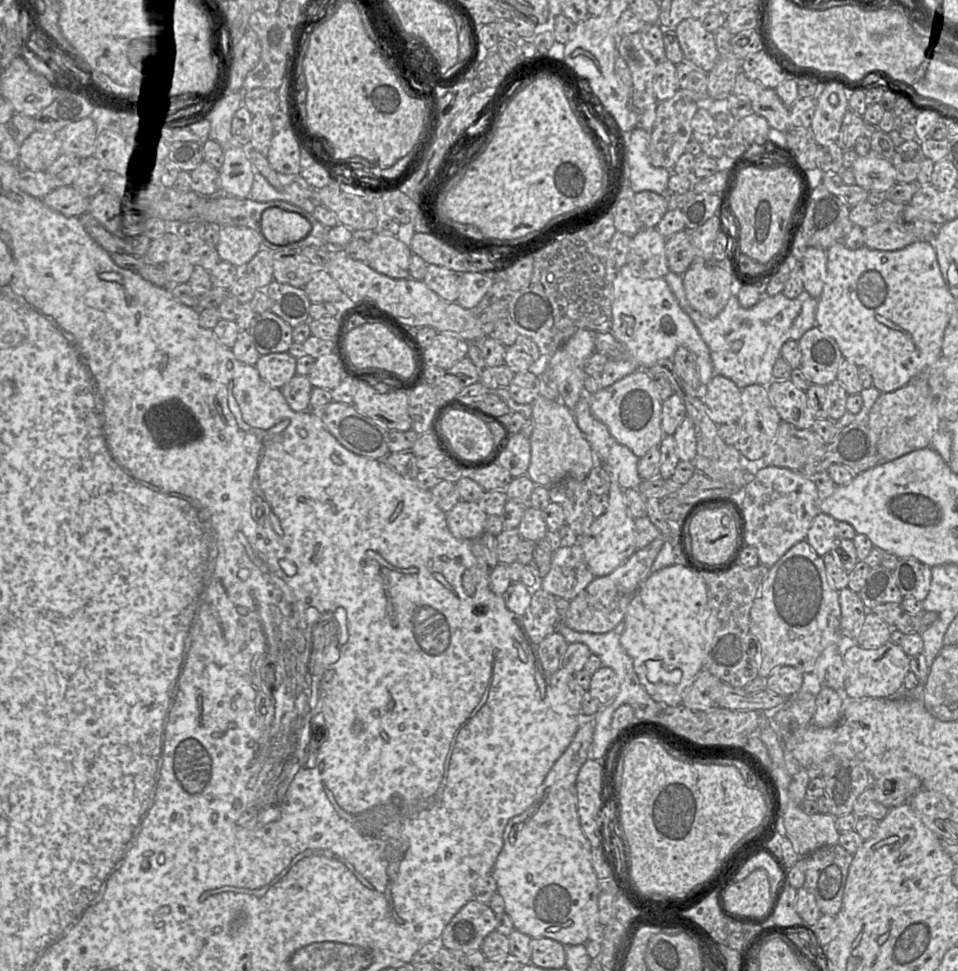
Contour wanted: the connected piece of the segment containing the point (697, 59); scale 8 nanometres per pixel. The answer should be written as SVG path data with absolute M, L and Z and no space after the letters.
M688 17L675 28L684 61L709 73L715 66L719 52L715 33L707 31L701 20Z

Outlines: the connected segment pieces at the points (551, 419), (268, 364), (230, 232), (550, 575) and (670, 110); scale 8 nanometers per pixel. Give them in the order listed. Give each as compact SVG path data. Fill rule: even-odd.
M538 396L530 405L534 429L529 438L531 457L526 475L535 485L547 488L566 478L584 481L596 465L596 458L572 411L562 402L548 400L543 396Z
M288 352L260 355L255 367L271 387L282 388L296 375L296 360Z
M222 225L216 249L220 260L242 269L262 249L262 239L249 227Z
M561 546L553 552L549 572L541 580L541 588L557 598L574 599L594 579L581 546Z
M681 89L672 98L658 103L649 142L653 166L668 170L674 167L692 139L691 121L697 110L697 101Z

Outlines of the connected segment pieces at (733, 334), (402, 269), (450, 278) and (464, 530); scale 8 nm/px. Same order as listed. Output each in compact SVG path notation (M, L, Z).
M669 271L664 279L707 345L714 374L729 378L741 390L755 384L767 387L774 379L773 367L781 357L783 344L788 340L798 342L806 331L816 326L817 300L805 290L795 299L789 299L782 293L765 295L748 309L741 307L736 295L732 294L716 317L705 318L688 303L682 275Z
M374 233L369 240L367 264L377 271L394 279L410 278L409 246L391 233Z
M428 264L423 282L447 302L457 302L460 288L460 276L465 272L456 272L438 265Z
M459 500L446 512L446 522L450 532L461 540L473 540L485 531L488 515L478 502Z

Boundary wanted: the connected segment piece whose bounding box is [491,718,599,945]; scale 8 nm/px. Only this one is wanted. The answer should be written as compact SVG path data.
M594 718L583 719L572 741L556 760L538 789L535 801L523 813L511 818L503 833L503 846L491 874L505 903L505 913L514 928L533 938L550 938L562 945L584 944L598 925L599 879L591 863L592 847L582 831L578 808L576 779L590 757Z

